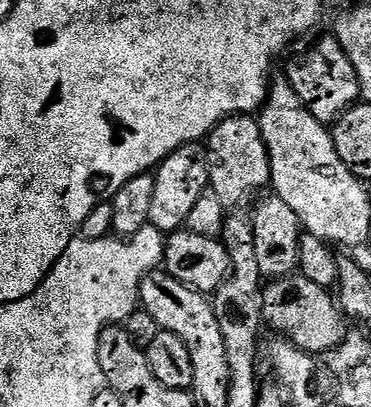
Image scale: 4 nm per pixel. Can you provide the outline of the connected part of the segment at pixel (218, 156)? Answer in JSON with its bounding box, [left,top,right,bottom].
[206,114,271,209]

